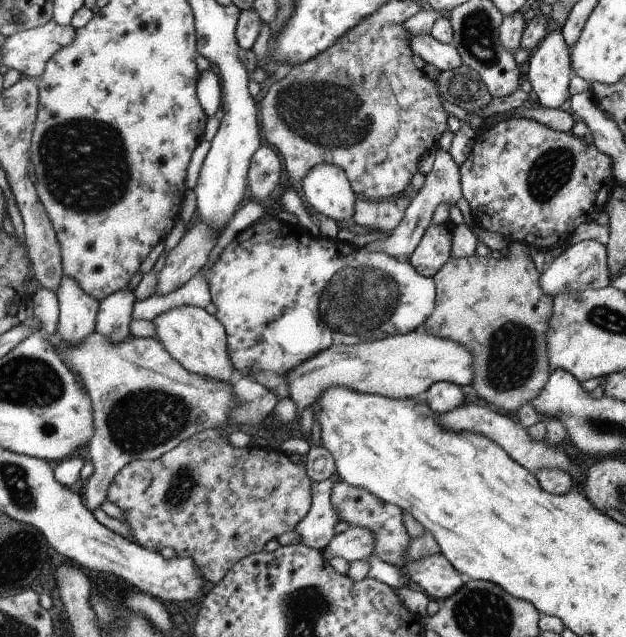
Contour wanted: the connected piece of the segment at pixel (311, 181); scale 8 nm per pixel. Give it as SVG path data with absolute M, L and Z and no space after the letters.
M321 162L311 168L297 186L316 211L338 224L351 222L357 195L342 167Z

